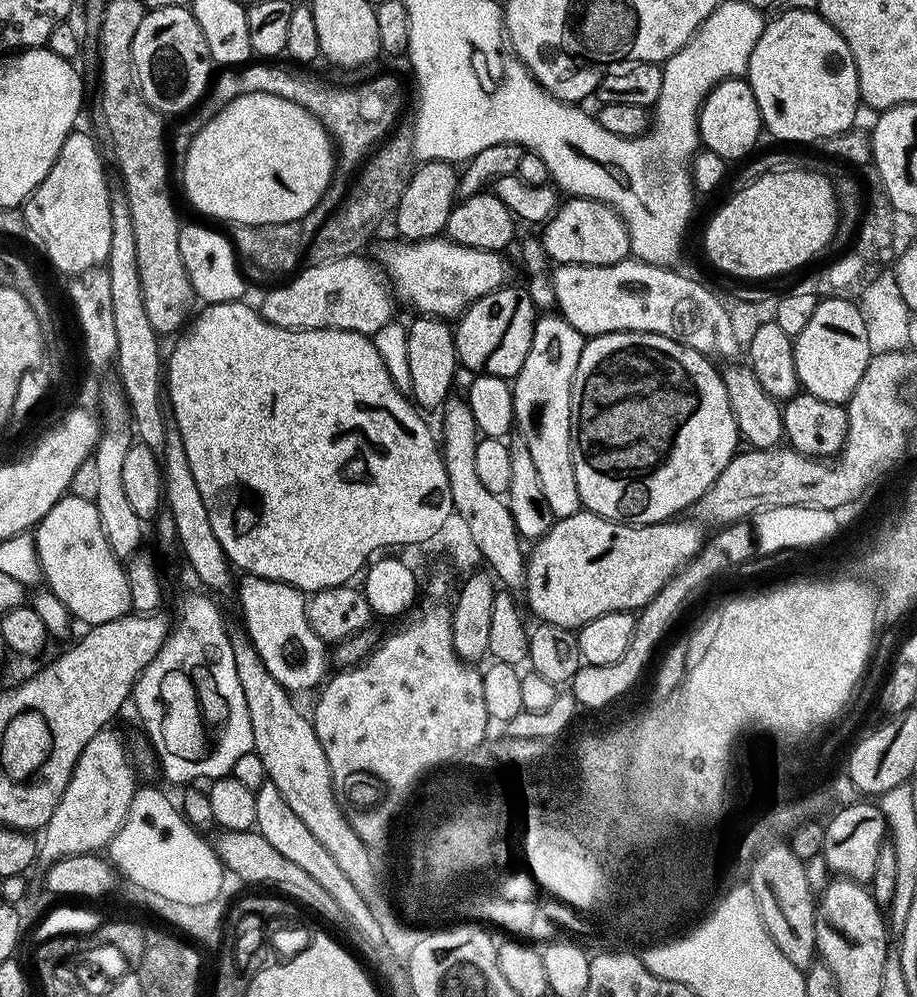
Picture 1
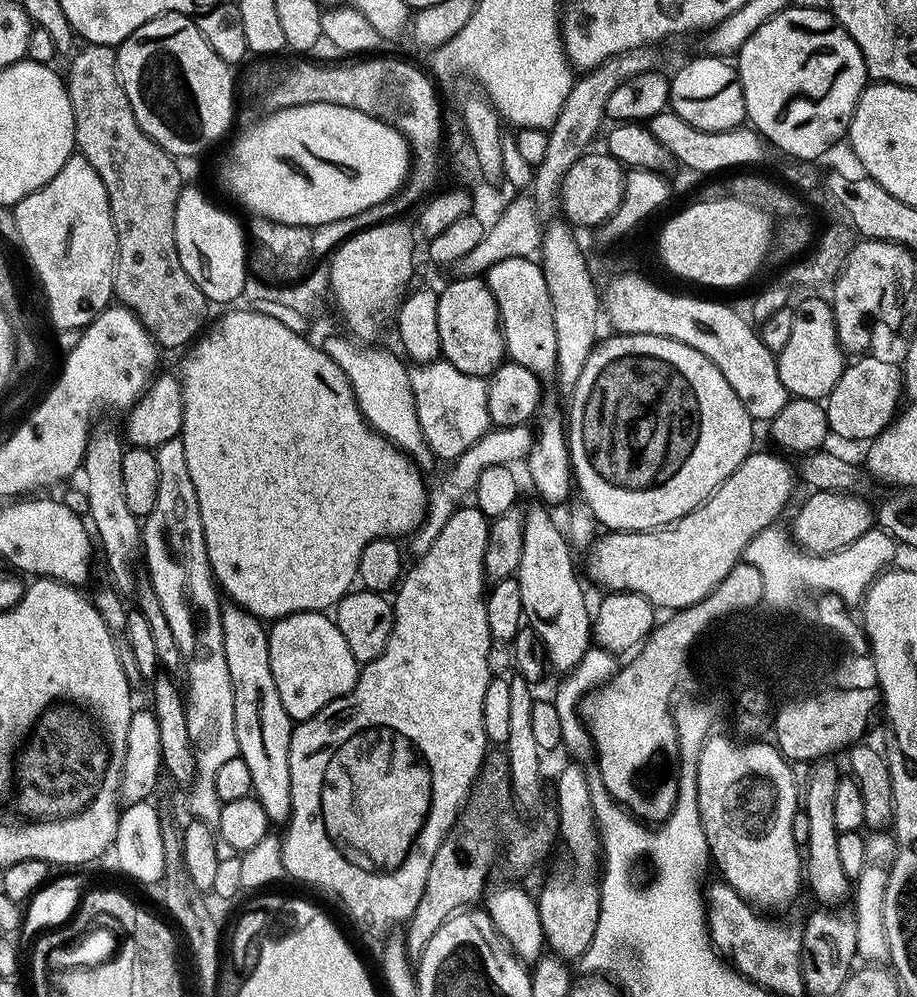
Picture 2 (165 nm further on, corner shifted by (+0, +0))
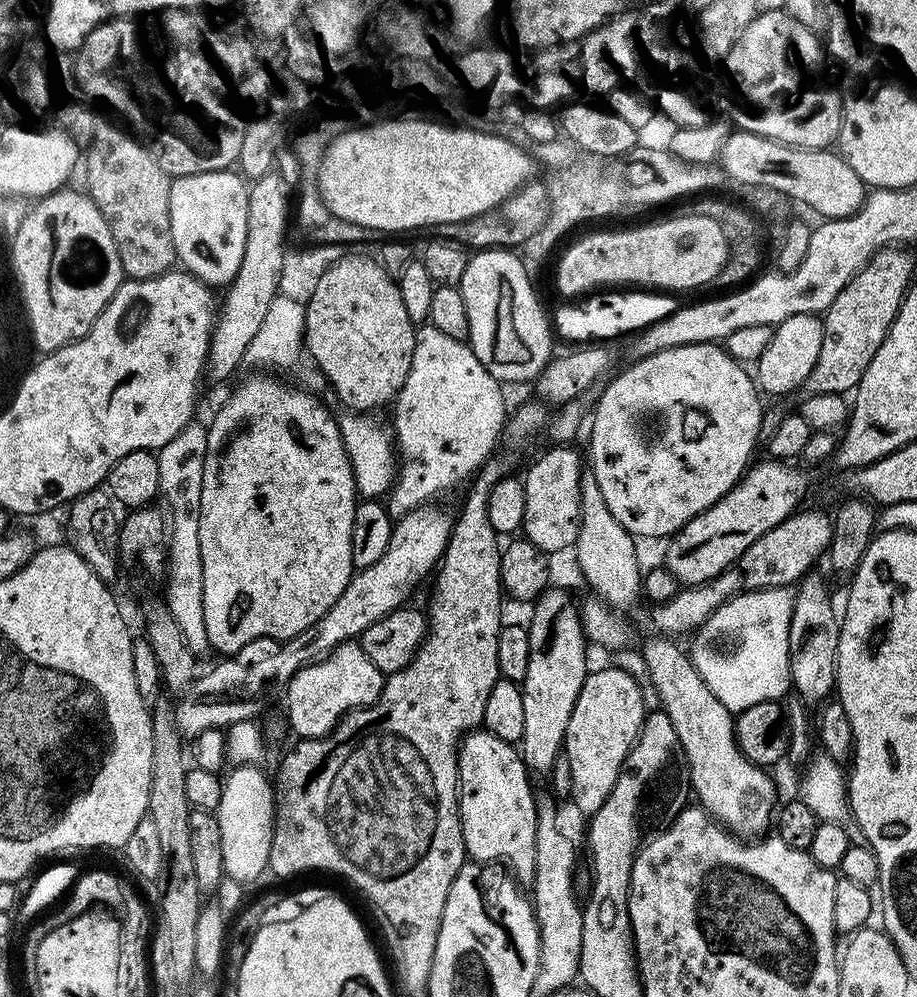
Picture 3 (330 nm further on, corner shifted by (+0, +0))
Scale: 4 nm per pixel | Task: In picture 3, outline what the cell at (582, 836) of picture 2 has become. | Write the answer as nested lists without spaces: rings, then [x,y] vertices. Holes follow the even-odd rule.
[[[600,668],[589,671],[586,682],[582,686],[582,690],[578,694],[578,702],[574,702],[574,710],[570,714],[570,722],[568,729],[564,735],[564,747],[562,749],[563,755],[568,758],[568,765],[572,771],[572,794],[570,797],[571,803],[576,803],[576,808],[585,814],[597,812],[602,806],[602,802],[606,802],[606,798],[610,794],[610,790],[614,790],[614,782],[618,782],[618,774],[623,768],[623,763],[626,762],[627,756],[630,754],[632,748],[635,746],[637,740],[640,739],[640,730],[644,725],[646,717],[646,709],[644,710],[644,692],[640,689],[640,684],[628,672],[623,672],[620,668]]]

